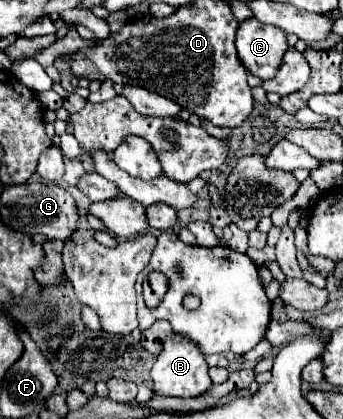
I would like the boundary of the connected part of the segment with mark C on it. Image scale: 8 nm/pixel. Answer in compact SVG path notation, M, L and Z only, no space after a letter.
M248 18L238 26L236 48L240 62L250 74L270 80L278 72L282 56L288 50L286 32L262 24L256 18Z

